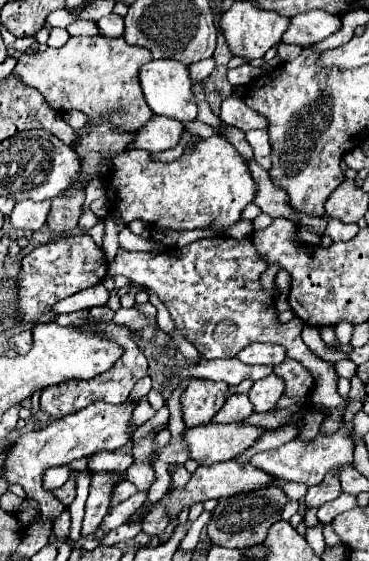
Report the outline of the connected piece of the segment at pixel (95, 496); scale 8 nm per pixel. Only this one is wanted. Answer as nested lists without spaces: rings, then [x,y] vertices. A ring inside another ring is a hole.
[[[115,472],[93,474],[91,486],[89,486],[89,498],[85,504],[85,518],[83,518],[83,526],[81,526],[83,538],[91,536],[99,528],[101,520],[109,512],[109,500],[113,496],[113,484],[117,484],[121,480],[125,480],[125,474],[115,474]]]

